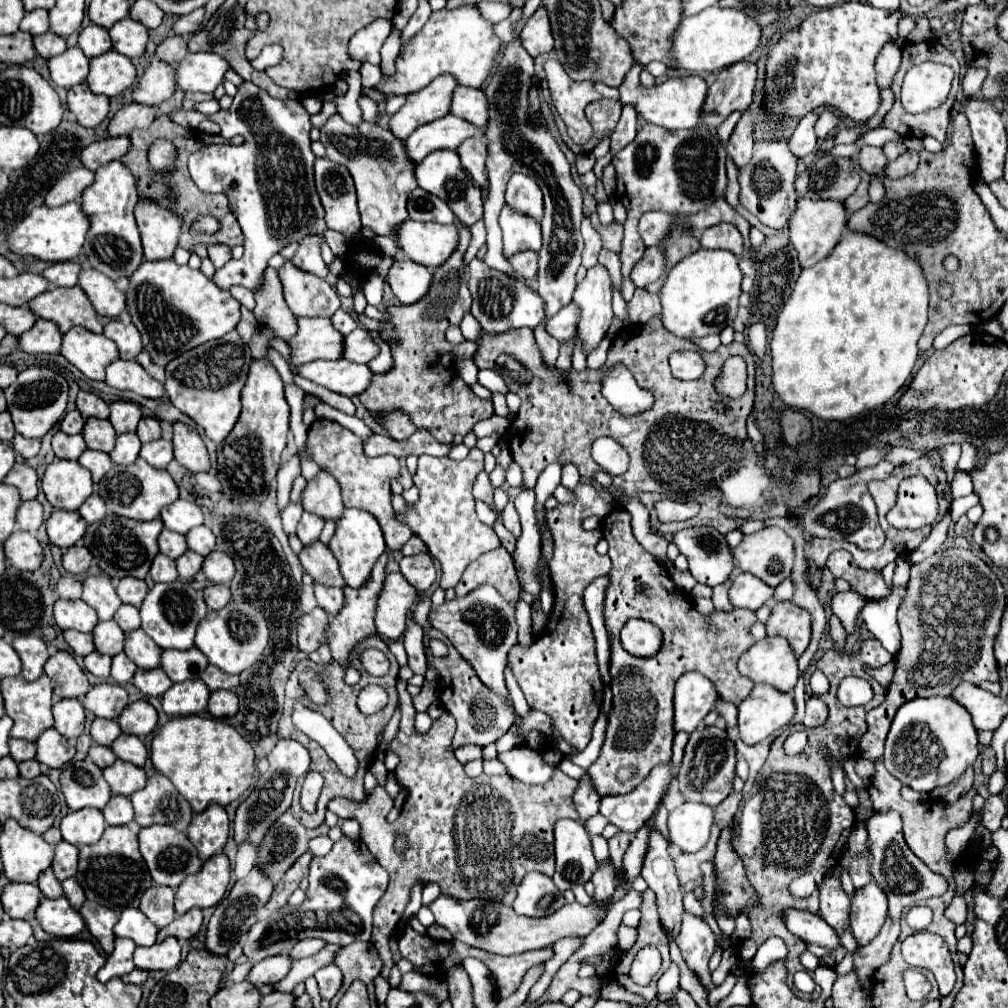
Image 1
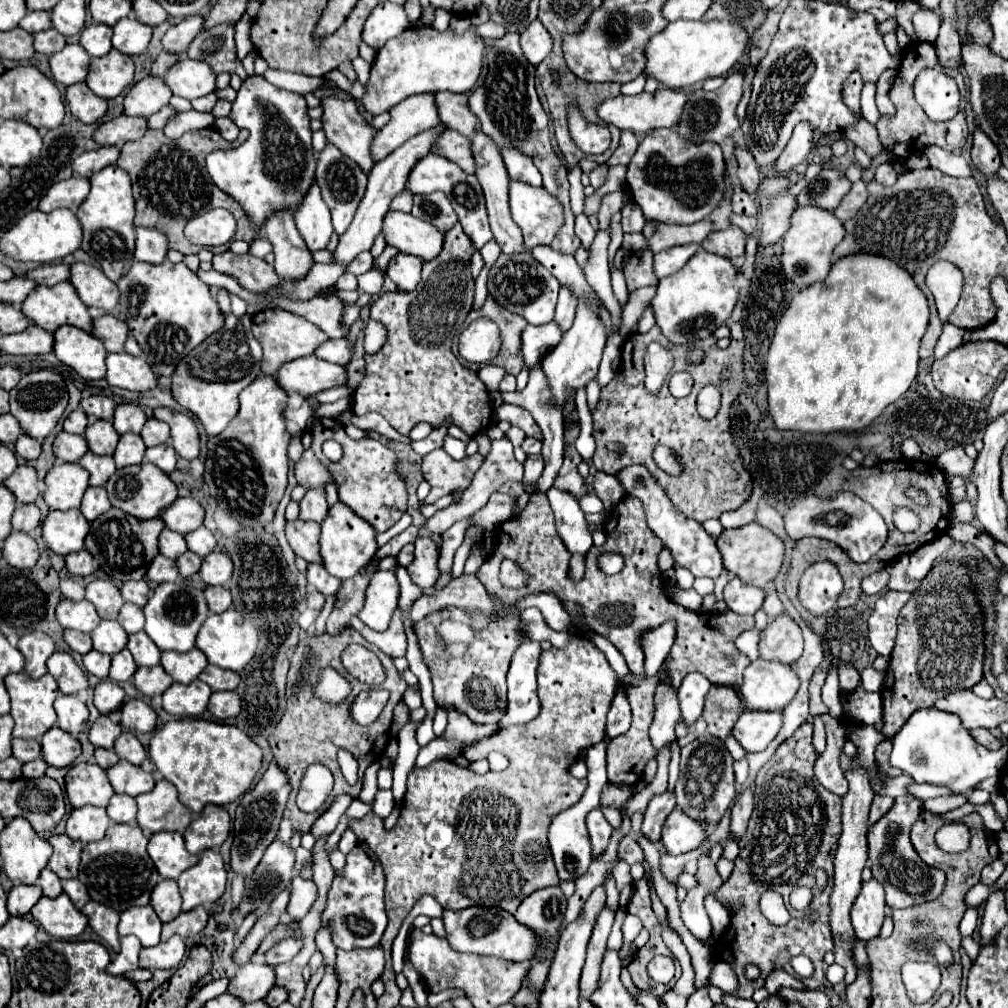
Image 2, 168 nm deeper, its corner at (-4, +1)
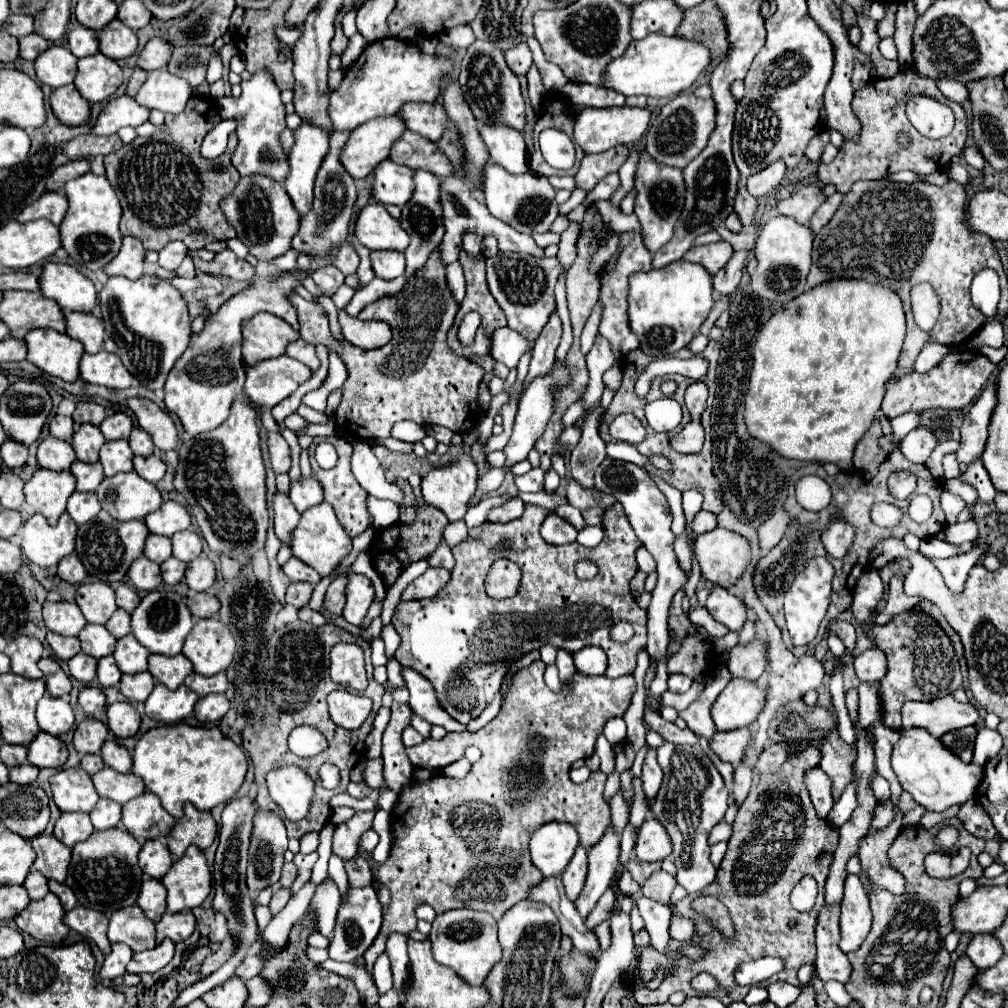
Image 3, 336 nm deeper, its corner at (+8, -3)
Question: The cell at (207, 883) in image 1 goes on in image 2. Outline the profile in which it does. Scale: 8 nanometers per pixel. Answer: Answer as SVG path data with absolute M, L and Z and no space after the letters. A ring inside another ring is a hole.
M206 850L194 868L188 868L178 878L182 894L182 910L196 906L210 908L226 890L226 866L216 850Z

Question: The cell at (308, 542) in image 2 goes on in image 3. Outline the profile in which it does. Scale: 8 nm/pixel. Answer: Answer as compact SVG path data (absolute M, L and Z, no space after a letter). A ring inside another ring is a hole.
M278 490L274 494L272 508L274 508L274 530L276 530L276 536L284 544L288 544L290 542L290 532L294 530L294 524L298 524L300 512L294 508L294 504L288 498L288 494L282 494Z

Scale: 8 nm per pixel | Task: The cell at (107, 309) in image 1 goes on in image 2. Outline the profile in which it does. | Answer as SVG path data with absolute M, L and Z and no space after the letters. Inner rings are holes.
M76 262L70 266L70 272L70 282L78 290L78 296L86 306L100 308L104 312L112 312L116 308L120 290L100 268Z

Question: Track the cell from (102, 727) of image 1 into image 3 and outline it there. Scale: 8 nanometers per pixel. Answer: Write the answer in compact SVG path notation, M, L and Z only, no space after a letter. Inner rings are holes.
M86 718L74 730L74 748L80 754L100 754L102 744L108 738L108 726L94 718Z

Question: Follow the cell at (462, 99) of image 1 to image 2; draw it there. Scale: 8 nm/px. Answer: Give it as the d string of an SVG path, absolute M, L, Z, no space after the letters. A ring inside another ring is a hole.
M436 92L436 104L438 104L438 114L444 126L458 130L460 134L468 138L474 136L478 120L468 106L468 94Z

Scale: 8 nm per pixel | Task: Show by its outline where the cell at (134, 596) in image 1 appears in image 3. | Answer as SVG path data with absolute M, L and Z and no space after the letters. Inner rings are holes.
M122 584L120 588L116 588L116 604L118 604L118 608L132 614L134 608L140 604L140 596L138 596L138 592L134 588Z

